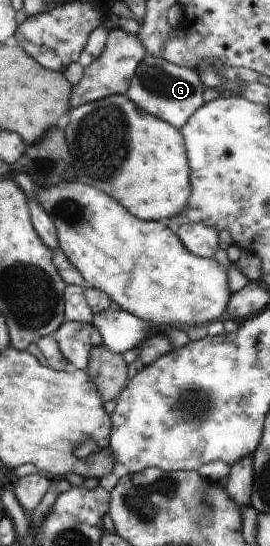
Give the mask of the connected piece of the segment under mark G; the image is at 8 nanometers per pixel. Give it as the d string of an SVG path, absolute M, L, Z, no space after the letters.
M148 54L132 79L130 90L126 95L149 115L156 116L181 130L187 125L192 113L204 105L205 90L196 70L181 67L161 57Z

